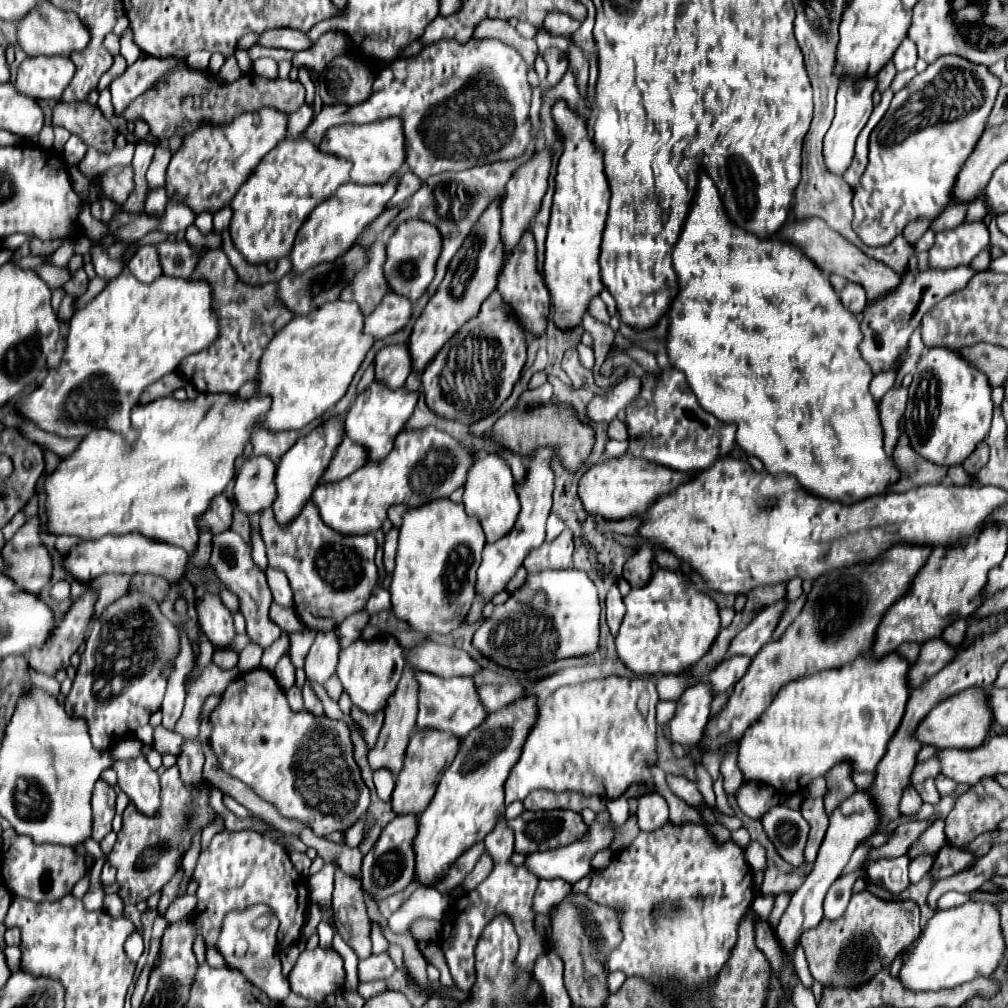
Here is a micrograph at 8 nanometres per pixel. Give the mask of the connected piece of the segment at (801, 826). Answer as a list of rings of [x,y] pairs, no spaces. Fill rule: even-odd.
[[[779,804],[773,806],[761,822],[779,856],[795,868],[801,866],[805,862],[805,844],[809,838],[809,822],[801,812]]]

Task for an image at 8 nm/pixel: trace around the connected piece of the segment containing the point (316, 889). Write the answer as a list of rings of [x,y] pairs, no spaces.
[[[325,864],[321,872],[309,878],[309,896],[313,902],[323,904],[329,914],[331,914],[331,924],[333,924],[333,910],[331,910],[331,892],[333,892],[333,876],[335,876],[335,866]]]

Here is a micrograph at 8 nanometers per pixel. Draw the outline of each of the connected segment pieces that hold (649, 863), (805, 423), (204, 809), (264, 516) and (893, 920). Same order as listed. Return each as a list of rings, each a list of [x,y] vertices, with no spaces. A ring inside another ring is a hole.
[[[667,822],[661,830],[639,832],[637,842],[633,842],[631,846],[615,852],[611,864],[605,870],[593,870],[591,872],[591,884],[589,884],[589,888],[587,888],[585,894],[587,894],[587,898],[591,902],[603,904],[603,906],[619,906],[621,904],[621,910],[623,910],[623,936],[625,938],[617,946],[617,950],[613,950],[613,954],[609,954],[609,958],[605,960],[605,972],[621,970],[625,976],[645,978],[645,982],[653,984],[655,988],[667,988],[671,994],[679,994],[683,998],[685,994],[693,994],[701,984],[713,984],[715,978],[717,978],[717,974],[721,972],[721,968],[727,964],[729,954],[731,954],[733,946],[737,944],[737,928],[739,928],[739,922],[747,914],[747,910],[751,908],[751,904],[755,900],[755,886],[753,886],[753,874],[751,874],[751,868],[749,868],[749,864],[745,860],[745,854],[743,854],[743,850],[735,842],[727,842],[727,844],[717,846],[715,840],[711,838],[711,834],[705,832],[705,828],[701,824],[685,822],[685,824],[673,826],[671,822]],[[665,906],[671,908],[669,914],[661,914],[659,912],[659,908],[665,908]]]
[[[701,172],[697,196],[691,204],[691,210],[689,210],[687,222],[683,226],[683,232],[679,236],[679,242],[673,248],[673,266],[679,276],[681,290],[679,290],[679,296],[673,300],[671,312],[669,312],[671,326],[669,326],[669,336],[667,336],[667,352],[669,352],[671,364],[675,368],[679,368],[681,372],[685,372],[687,382],[693,388],[699,404],[709,414],[713,414],[721,422],[739,426],[739,434],[735,436],[737,444],[743,448],[743,452],[757,456],[765,464],[769,474],[789,474],[799,484],[803,484],[803,488],[809,490],[809,494],[827,498],[827,500],[839,500],[841,504],[853,504],[853,502],[869,498],[869,496],[887,494],[887,488],[893,486],[895,482],[899,482],[901,472],[897,470],[893,458],[889,458],[883,450],[883,428],[879,422],[879,408],[869,392],[869,384],[873,380],[873,370],[861,358],[859,348],[857,348],[859,342],[863,340],[859,322],[855,320],[855,316],[851,312],[847,312],[843,308],[837,292],[833,290],[833,286],[829,282],[829,276],[823,270],[817,270],[817,266],[813,266],[813,262],[809,258],[805,258],[801,254],[801,250],[797,250],[797,246],[783,244],[779,241],[761,242],[757,236],[747,234],[741,228],[733,226],[729,222],[729,218],[725,218],[725,216],[727,214],[721,206],[721,198],[719,198],[719,192],[717,192],[713,180],[709,176],[705,176],[705,172]]]
[[[171,766],[161,774],[161,802],[163,808],[157,818],[145,818],[129,804],[123,812],[123,828],[117,834],[117,844],[107,856],[109,864],[117,870],[117,882],[121,884],[119,896],[125,904],[137,904],[161,890],[175,876],[175,860],[187,852],[191,836],[203,830],[213,818],[207,786],[185,786],[177,766]]]
[[[309,500],[299,516],[293,518],[287,526],[277,524],[273,510],[265,508],[261,512],[259,528],[265,542],[269,566],[281,568],[291,580],[295,612],[309,630],[335,630],[349,614],[363,610],[371,588],[375,582],[379,582],[375,566],[377,542],[373,534],[347,536],[329,530],[329,526],[321,522],[313,500]]]
[[[863,890],[851,896],[845,914],[839,920],[823,920],[817,928],[801,936],[811,976],[821,986],[857,988],[869,982],[877,972],[891,966],[891,962],[909,948],[921,934],[919,906],[911,900],[885,902]]]

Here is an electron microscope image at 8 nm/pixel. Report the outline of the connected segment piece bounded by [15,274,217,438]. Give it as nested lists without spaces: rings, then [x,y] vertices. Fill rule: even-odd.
[[[121,274],[119,278],[111,280],[111,282],[107,284],[107,288],[105,288],[101,294],[97,294],[91,302],[87,302],[83,308],[79,308],[79,310],[73,314],[73,318],[71,318],[71,322],[69,322],[67,350],[65,350],[65,354],[63,354],[61,364],[59,364],[55,370],[51,370],[51,372],[47,374],[47,378],[45,378],[31,394],[27,394],[25,398],[17,400],[15,412],[17,412],[21,418],[33,422],[37,428],[41,428],[41,430],[45,430],[45,432],[51,432],[51,434],[57,434],[57,436],[61,436],[61,438],[85,438],[85,436],[87,436],[91,430],[95,430],[95,428],[115,430],[115,432],[121,432],[121,434],[125,434],[127,438],[131,438],[133,428],[131,428],[129,416],[131,416],[131,408],[137,406],[141,392],[143,392],[149,384],[153,384],[153,382],[161,380],[165,374],[173,372],[173,370],[179,366],[179,362],[181,362],[183,358],[187,358],[189,354],[195,354],[195,352],[201,352],[201,350],[209,348],[211,342],[215,342],[215,338],[217,338],[217,316],[215,316],[213,310],[211,310],[211,288],[209,288],[207,282],[189,282],[189,280],[185,280],[185,278],[169,278],[169,276],[163,274],[163,276],[159,276],[155,282],[143,284],[143,282],[139,282],[137,278],[133,278],[131,274]]]

